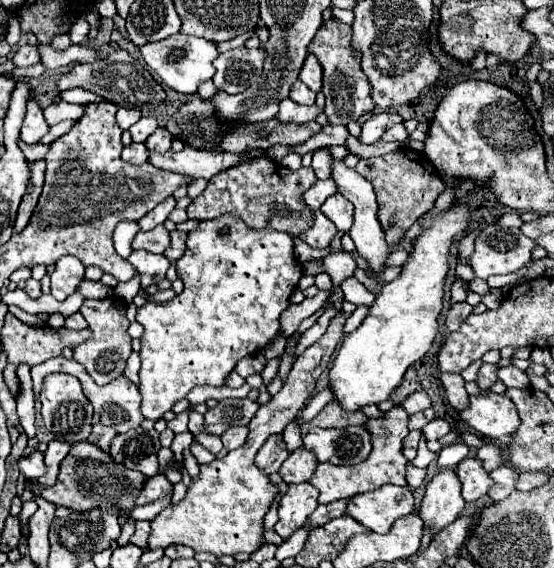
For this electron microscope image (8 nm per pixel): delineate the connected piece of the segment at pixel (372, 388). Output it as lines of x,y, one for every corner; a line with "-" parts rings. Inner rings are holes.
454,202
446,212
422,220
422,234
414,238
414,248
402,264
400,276
378,290
360,328
344,336
340,354
330,370
330,388
344,410
354,412
366,404
388,400
392,390
402,382
406,368
430,350
438,332
450,246
464,234
472,212
472,206

